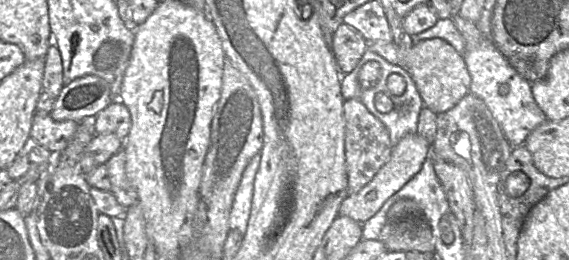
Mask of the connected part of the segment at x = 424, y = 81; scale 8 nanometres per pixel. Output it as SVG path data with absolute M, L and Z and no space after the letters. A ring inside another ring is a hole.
M443 39L421 40L415 43L408 52L400 52L392 41L368 42L367 49L379 54L389 63L406 70L416 85L423 106L426 106L435 114L453 108L470 92L471 77L463 56Z

